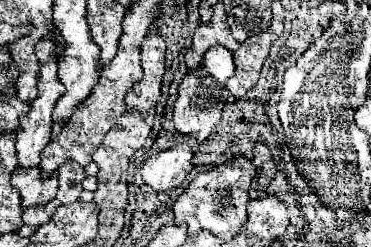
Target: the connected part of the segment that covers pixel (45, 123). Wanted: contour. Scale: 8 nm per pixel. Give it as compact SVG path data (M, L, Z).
M42 39L38 45L36 45L36 55L40 57L40 81L38 81L38 87L40 87L40 93L38 93L38 99L32 103L30 107L30 113L22 119L22 129L18 131L16 135L16 157L18 157L18 169L32 169L32 167L38 167L40 165L40 155L44 151L44 147L48 145L50 141L50 131L52 131L52 111L54 111L54 105L60 97L60 93L64 93L64 85L58 81L58 75L56 75L56 61L54 61L54 43L52 39Z

